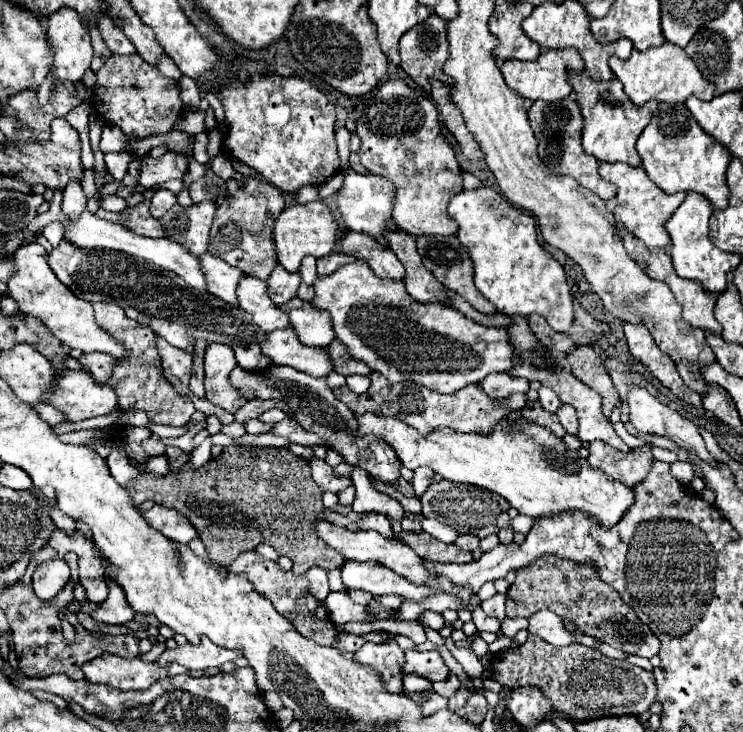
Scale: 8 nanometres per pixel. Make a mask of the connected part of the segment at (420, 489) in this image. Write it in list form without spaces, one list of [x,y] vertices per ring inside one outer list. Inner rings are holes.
[[[416,470],[416,472],[414,472],[412,488],[414,488],[414,492],[416,492],[416,498],[420,498],[420,496],[426,492],[426,488],[428,488],[430,482],[432,482],[432,476],[434,476],[434,472],[430,472],[430,470]]]

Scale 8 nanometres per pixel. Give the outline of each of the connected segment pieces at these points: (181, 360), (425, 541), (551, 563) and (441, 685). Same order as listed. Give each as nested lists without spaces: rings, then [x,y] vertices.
[[[156,336],[156,348],[160,352],[164,376],[168,376],[168,382],[182,394],[188,394],[188,380],[190,380],[190,368],[192,368],[192,354],[184,352],[182,348],[176,348],[168,344],[162,336]]]
[[[422,532],[422,534],[404,534],[404,538],[406,538],[408,544],[412,544],[414,552],[418,556],[424,556],[426,560],[432,560],[432,562],[458,562],[458,564],[472,562],[470,552],[462,552],[454,544],[444,544],[436,538],[432,538],[430,534],[426,534],[426,532]]]
[[[542,556],[526,568],[516,572],[514,584],[506,592],[506,616],[530,618],[538,610],[548,608],[560,618],[576,622],[580,632],[594,636],[626,654],[652,658],[658,654],[660,640],[652,636],[652,630],[642,624],[636,612],[622,602],[618,592],[600,580],[598,572],[590,564],[578,564],[558,556]]]
[[[452,672],[452,676],[448,678],[448,680],[444,680],[444,682],[434,682],[434,690],[440,694],[440,696],[446,696],[446,698],[450,698],[450,696],[454,696],[454,692],[460,688],[460,680],[458,680],[458,676]]]

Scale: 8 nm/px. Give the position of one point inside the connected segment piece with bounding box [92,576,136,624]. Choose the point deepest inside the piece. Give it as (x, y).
(115, 609)

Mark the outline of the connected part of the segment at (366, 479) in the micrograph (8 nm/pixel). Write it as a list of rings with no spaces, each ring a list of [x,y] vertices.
[[[354,468],[354,486],[356,486],[356,500],[352,504],[354,512],[378,512],[386,514],[392,520],[402,522],[404,510],[396,498],[390,498],[370,486],[370,476],[364,468]]]

